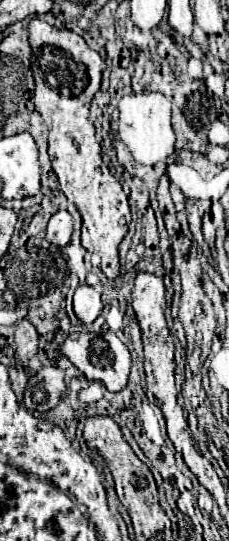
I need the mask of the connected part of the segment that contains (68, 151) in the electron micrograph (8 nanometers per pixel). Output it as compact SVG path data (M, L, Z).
M31 19L27 31L29 45L33 49L33 103L41 117L49 123L49 157L53 171L59 179L61 191L71 203L75 203L83 217L81 245L89 253L97 253L101 257L101 271L107 279L115 279L119 275L117 247L127 233L131 213L121 183L109 173L101 159L101 145L97 143L95 127L89 121L89 103L99 91L105 63L97 51L69 29L57 29L41 19Z

